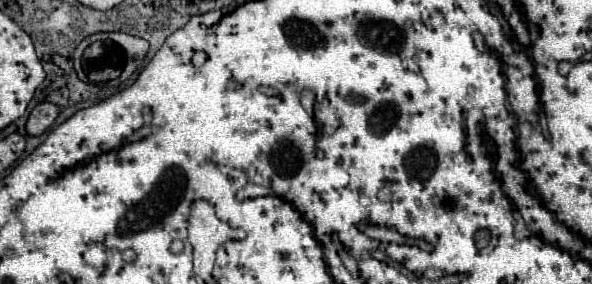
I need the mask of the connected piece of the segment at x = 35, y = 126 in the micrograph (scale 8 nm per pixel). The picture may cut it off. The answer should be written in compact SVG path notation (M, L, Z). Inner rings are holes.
M41 102L41 104L37 104L37 106L33 108L33 112L29 114L29 118L27 118L27 124L25 124L27 134L31 134L31 136L43 134L43 132L55 122L57 114L59 114L59 110L57 110L55 104L51 104L51 102Z

